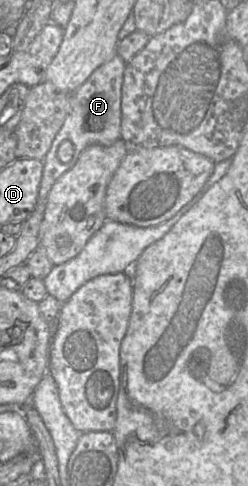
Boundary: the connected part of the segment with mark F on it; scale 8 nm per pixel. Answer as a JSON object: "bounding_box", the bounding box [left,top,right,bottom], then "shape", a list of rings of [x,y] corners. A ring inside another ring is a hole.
{"bounding_box":[39,54,126,203],"shape":[[[115,54],[95,69],[72,94],[65,122],[43,158],[43,174],[39,187],[39,201],[46,203],[55,181],[78,160],[90,145],[110,146],[121,138],[121,88],[126,61]]]}

